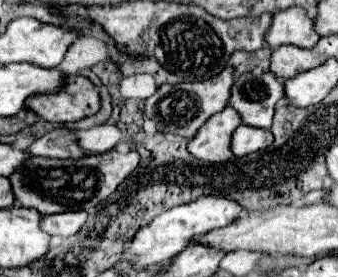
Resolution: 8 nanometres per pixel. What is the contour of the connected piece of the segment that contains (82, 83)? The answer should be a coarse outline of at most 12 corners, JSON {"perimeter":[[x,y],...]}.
{"perimeter":[[68,75],[64,91],[32,95],[26,105],[44,121],[94,115],[100,95],[90,79]]}

